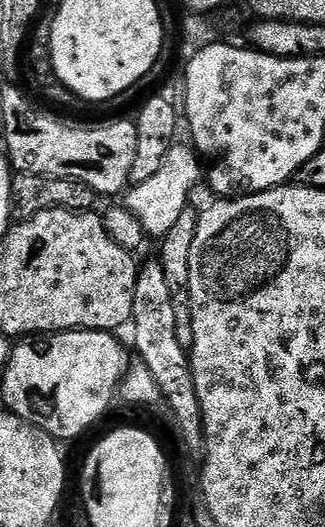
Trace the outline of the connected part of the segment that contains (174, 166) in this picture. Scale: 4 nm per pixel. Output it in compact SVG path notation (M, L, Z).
M182 141L175 142L170 148L168 157L164 157L164 165L149 181L135 183L125 192L124 205L144 225L147 236L161 237L180 221L180 213L184 213L190 206L190 194L198 182L203 182L204 167L198 164L199 156L193 146L185 147Z

